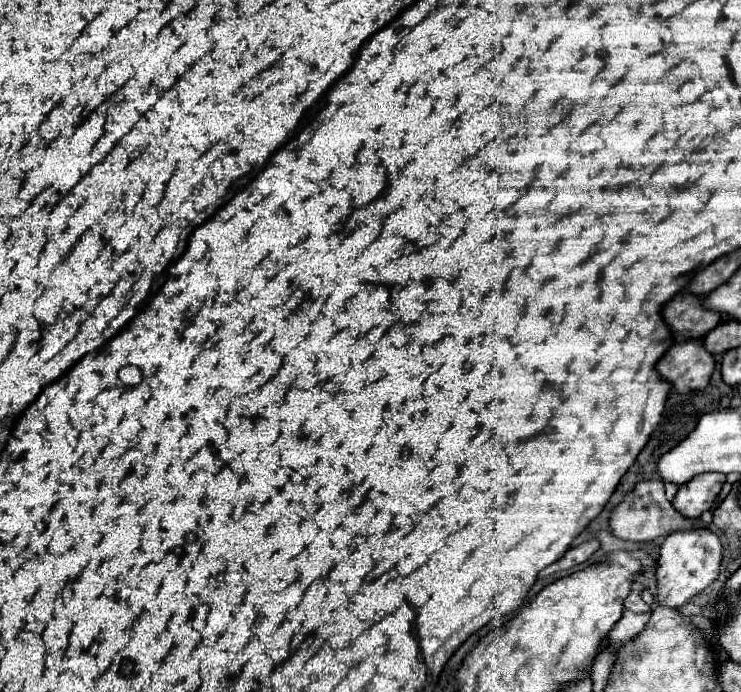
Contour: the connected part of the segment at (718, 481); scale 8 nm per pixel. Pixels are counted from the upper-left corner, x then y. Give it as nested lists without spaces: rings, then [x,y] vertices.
[[[697,474],[687,484],[681,484],[673,508],[685,518],[699,518],[705,510],[713,508],[715,496],[721,492],[725,474]]]

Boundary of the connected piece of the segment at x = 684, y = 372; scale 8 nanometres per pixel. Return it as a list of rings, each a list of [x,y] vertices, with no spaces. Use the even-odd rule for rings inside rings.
[[[701,340],[673,344],[657,362],[657,372],[677,394],[693,394],[707,388],[715,360],[703,348]]]

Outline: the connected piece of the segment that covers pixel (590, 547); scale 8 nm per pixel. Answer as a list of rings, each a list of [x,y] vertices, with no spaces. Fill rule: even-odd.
[[[597,540],[583,542],[583,544],[579,544],[579,546],[567,550],[565,556],[563,556],[557,564],[559,564],[561,570],[569,570],[569,568],[573,568],[573,566],[579,566],[579,564],[587,562],[587,560],[591,558],[591,554],[595,554],[595,552],[599,550],[599,546],[601,546],[601,544],[599,544]]]

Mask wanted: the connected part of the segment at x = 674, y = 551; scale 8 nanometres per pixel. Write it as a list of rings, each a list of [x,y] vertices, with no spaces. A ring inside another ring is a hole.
[[[703,528],[693,532],[673,532],[673,536],[667,536],[659,550],[659,560],[655,568],[657,578],[657,598],[655,606],[667,606],[667,608],[683,608],[695,594],[705,590],[709,584],[713,584],[719,576],[723,546],[715,532]]]

